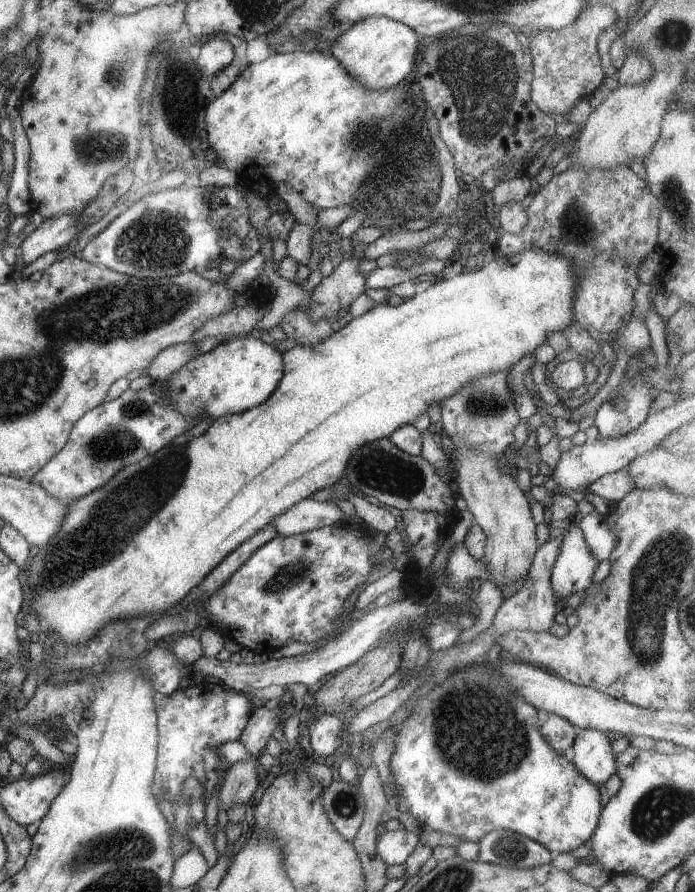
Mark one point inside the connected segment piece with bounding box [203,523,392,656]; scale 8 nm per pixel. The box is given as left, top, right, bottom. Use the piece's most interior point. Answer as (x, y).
(293, 589)

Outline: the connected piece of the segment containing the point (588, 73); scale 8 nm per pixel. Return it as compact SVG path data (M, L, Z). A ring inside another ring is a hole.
M594 5L578 15L567 27L534 32L529 38L529 52L533 60L531 99L546 114L564 116L574 102L590 94L606 78L597 49L597 38L602 29L615 21L615 12L602 5Z

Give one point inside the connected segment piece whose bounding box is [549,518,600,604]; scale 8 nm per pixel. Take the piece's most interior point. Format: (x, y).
(573, 570)

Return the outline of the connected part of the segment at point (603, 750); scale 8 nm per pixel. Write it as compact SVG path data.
M581 729L572 743L570 762L580 774L598 786L606 784L617 771L612 741L610 734L596 729Z

